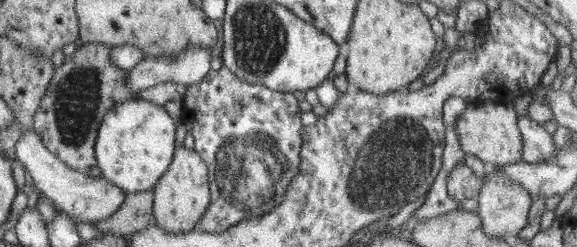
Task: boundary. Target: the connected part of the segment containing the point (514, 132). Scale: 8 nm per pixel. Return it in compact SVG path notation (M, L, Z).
M485 102L479 106L469 105L457 120L455 129L465 154L472 154L488 167L506 167L523 161L523 135L519 128L519 112L510 103Z

